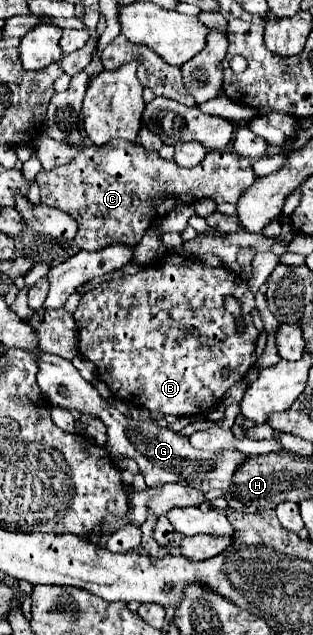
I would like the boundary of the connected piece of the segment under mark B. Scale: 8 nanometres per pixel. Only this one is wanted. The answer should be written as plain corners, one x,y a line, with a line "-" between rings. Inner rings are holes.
167,253
157,265
143,267
133,275
109,279
81,295
75,311
75,321
79,327
79,353
97,367
97,377
107,383
113,397
175,417
195,413
203,415
225,395
231,385
241,381
257,361
257,329
251,321
253,307
253,293
237,273
225,267
209,267
193,255
-
225,295
233,295
241,301
241,329
237,327
237,319
223,307
-
223,367
231,369
229,379
221,377

